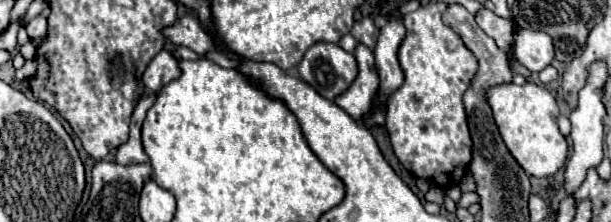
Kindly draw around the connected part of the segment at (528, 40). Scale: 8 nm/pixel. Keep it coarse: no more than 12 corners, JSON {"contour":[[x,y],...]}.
{"contour":[[543,31],[515,33],[515,59],[541,71],[555,59]]}

